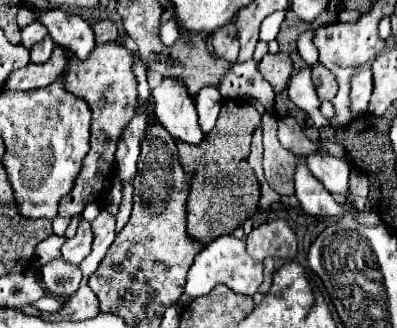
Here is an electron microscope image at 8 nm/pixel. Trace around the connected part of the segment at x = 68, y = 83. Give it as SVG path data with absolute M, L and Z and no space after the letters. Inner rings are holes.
M117 42L99 44L85 60L71 56L67 68L59 76L65 90L85 100L93 112L91 152L83 160L83 168L77 176L73 192L61 198L61 204L59 204L61 218L73 218L75 214L81 214L89 202L101 196L101 190L105 188L105 180L113 172L113 154L115 154L117 140L137 108L137 80L131 70L131 64L133 64L133 56L125 46Z

